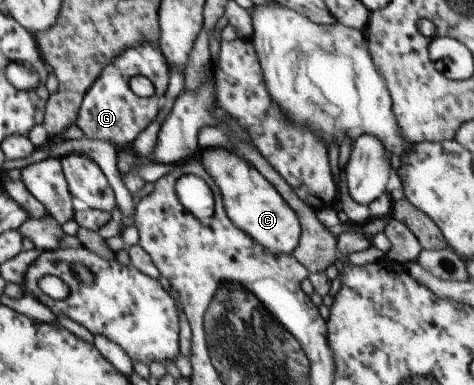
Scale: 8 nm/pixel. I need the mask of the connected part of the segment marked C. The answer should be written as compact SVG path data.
M209 147L198 153L206 172L216 182L230 222L260 246L264 246L264 249L268 248L276 254L293 255L299 246L302 228L299 217L276 188L254 166L226 148Z

